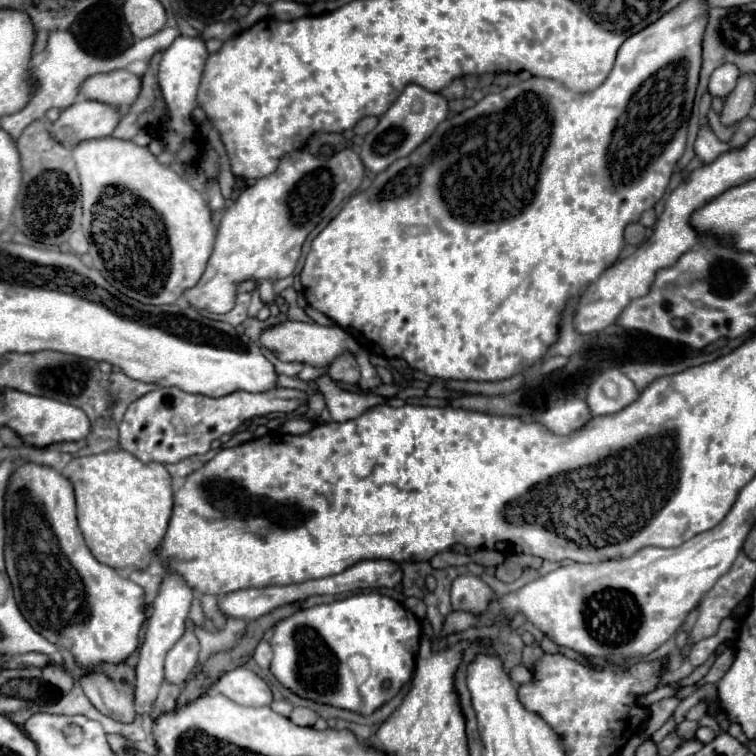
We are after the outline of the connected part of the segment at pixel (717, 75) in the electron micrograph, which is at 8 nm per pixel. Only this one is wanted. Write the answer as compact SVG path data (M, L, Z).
M723 64L719 66L713 74L711 74L711 80L709 80L709 94L711 96L727 96L735 84L737 84L737 78L739 78L739 68L735 64Z

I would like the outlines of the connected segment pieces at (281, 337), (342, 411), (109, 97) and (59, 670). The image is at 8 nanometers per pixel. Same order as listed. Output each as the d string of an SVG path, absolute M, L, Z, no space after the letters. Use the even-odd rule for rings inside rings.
M287 320L283 324L261 330L259 342L261 342L261 346L269 348L283 362L305 362L305 364L311 364L317 368L329 366L343 352L355 354L355 350L359 350L359 344L339 326L319 326L319 324L293 322L293 320Z
M327 374L319 376L315 382L319 386L319 392L323 392L329 414L335 422L353 420L359 414L363 414L365 410L385 402L381 396L373 396L373 394L351 394L351 392L339 388Z
M115 70L111 74L97 74L87 78L81 94L89 100L107 102L113 106L131 106L141 92L141 76L129 70Z
M47 664L43 668L43 680L55 684L61 692L69 692L73 688L73 678L63 664Z

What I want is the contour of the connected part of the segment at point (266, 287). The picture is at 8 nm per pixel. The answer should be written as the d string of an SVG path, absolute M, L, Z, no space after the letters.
M269 280L261 281L258 291L259 291L261 300L265 304L272 303L276 298L276 294L274 292L273 285Z

